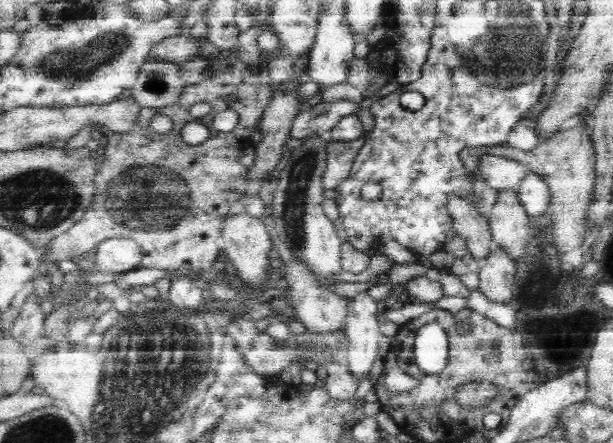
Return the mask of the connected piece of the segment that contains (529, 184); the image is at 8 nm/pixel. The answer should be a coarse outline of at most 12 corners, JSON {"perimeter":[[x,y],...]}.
{"perimeter":[[528,171],[519,198],[529,216],[546,213],[551,200],[542,176]]}

